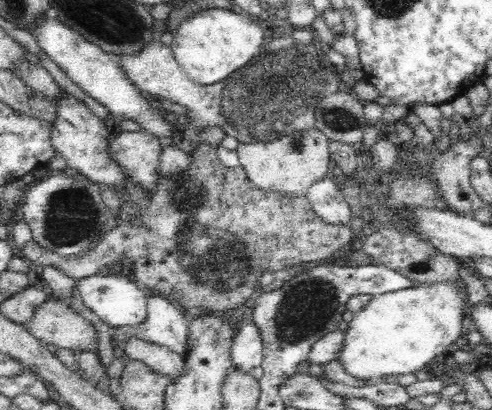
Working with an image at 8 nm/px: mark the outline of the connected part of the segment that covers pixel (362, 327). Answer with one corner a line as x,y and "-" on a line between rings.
443,282
433,284
417,284
416,286
400,289
391,293
382,293
372,297
369,303
354,313
348,325
343,349
340,350
339,361
344,366
344,372
357,381
381,382
385,375
407,375
420,371
427,363
434,362
437,357
449,354
457,345
458,340
464,339
465,315
469,310
469,296
465,282

